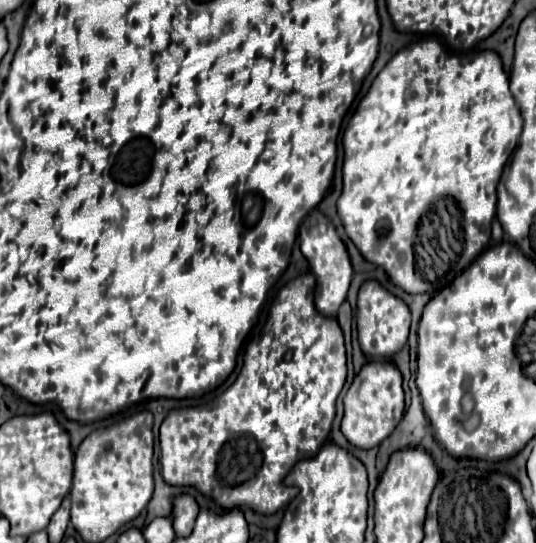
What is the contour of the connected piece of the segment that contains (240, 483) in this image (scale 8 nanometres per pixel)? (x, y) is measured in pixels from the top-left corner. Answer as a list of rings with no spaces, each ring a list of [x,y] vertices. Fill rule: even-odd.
[[[303,274],[277,294],[263,336],[255,344],[249,344],[241,374],[219,398],[211,405],[177,408],[167,414],[159,432],[161,474],[167,484],[193,486],[219,502],[221,508],[247,506],[259,514],[275,514],[299,494],[297,488],[283,486],[283,478],[299,460],[315,456],[327,442],[335,418],[335,402],[347,380],[343,332],[335,318],[327,318],[315,310],[313,286],[315,276]],[[287,350],[293,352],[291,360],[285,360]]]

